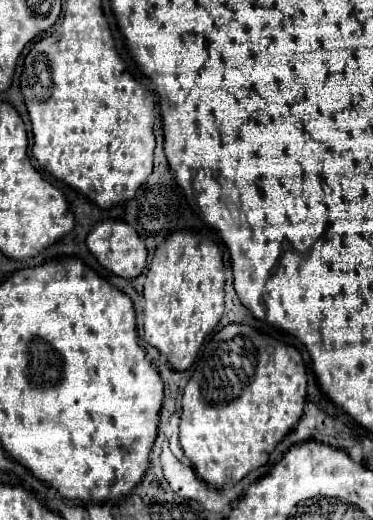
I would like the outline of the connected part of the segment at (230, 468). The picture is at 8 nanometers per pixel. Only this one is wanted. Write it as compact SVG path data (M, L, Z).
M227 325L215 333L201 349L195 371L183 391L179 443L191 459L193 469L209 487L223 489L227 483L239 483L251 471L263 467L277 443L297 425L307 399L307 375L301 353L249 325Z

